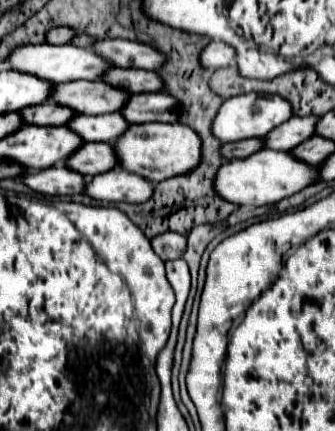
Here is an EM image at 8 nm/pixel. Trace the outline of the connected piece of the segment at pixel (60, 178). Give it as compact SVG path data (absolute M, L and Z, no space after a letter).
M54 165L40 171L26 171L20 179L26 187L42 195L78 195L84 187L84 175L64 165Z

